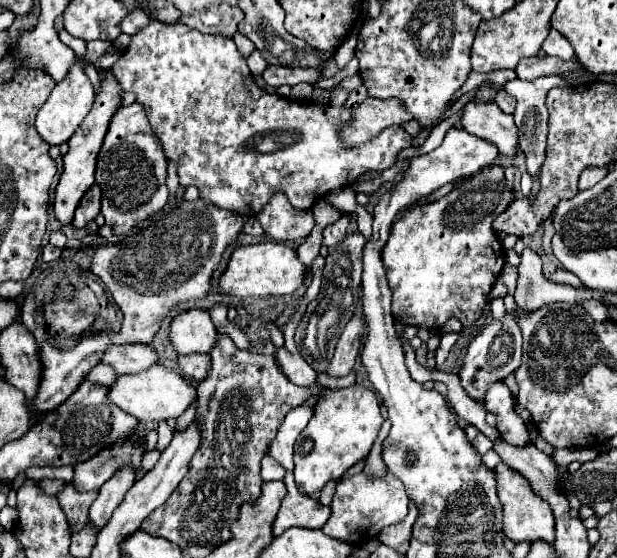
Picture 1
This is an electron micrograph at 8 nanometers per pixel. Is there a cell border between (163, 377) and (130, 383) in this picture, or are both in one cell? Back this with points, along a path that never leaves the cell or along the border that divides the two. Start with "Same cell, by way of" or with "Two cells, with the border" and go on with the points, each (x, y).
Same cell, by way of (147, 384)

